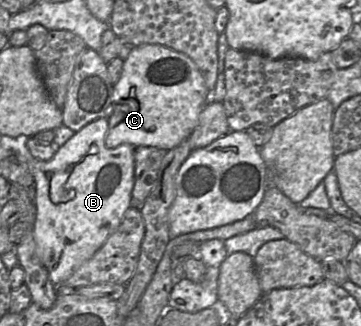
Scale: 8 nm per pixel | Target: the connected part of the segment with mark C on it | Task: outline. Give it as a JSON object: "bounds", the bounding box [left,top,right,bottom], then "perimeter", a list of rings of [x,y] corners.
{"bounds":[105,44,208,149],"perimeter":[[[160,44],[135,46],[124,60],[119,81],[113,85],[105,144],[108,148],[131,144],[173,149],[189,139],[208,102],[203,75],[189,56]]]}

